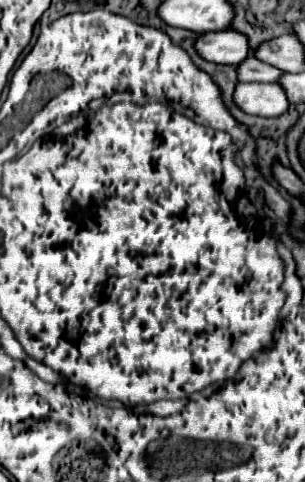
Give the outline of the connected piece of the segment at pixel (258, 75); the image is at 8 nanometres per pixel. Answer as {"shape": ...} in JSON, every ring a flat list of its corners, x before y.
{"shape":[[254,56,242,60,236,72,238,72,238,82,276,82,284,74,278,68,272,68,270,64,256,60]]}

